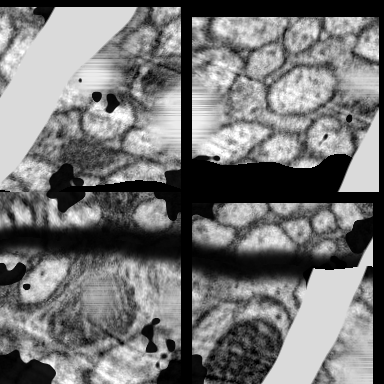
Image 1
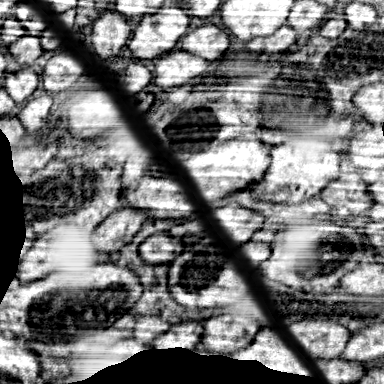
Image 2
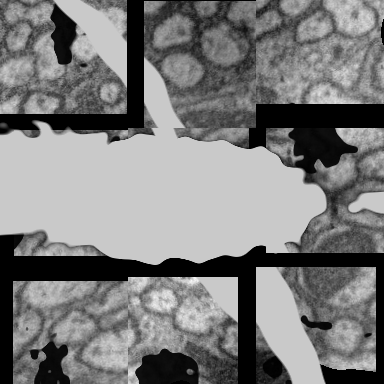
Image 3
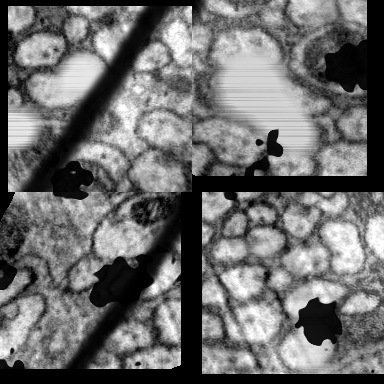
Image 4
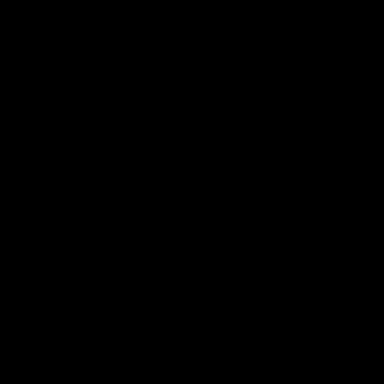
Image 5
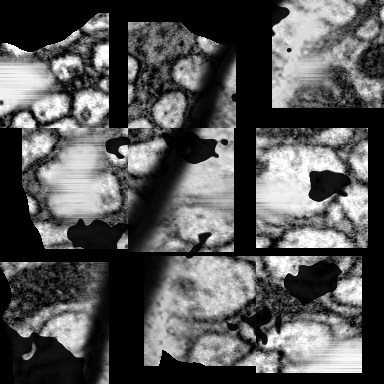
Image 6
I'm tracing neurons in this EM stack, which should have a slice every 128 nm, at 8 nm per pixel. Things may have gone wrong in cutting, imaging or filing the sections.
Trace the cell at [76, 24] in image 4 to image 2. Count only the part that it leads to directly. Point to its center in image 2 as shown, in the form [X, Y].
[203, 4]

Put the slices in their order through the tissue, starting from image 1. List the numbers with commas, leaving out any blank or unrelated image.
1, 3, 4, 6, 2

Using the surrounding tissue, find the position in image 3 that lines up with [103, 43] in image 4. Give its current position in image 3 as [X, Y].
[237, 9]

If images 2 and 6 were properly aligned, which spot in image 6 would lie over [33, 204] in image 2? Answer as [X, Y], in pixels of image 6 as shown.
[60, 280]

